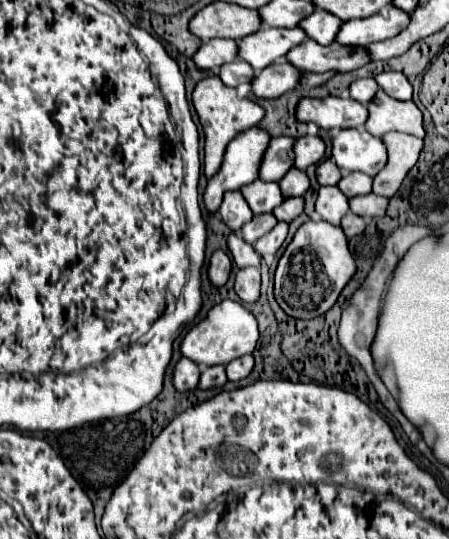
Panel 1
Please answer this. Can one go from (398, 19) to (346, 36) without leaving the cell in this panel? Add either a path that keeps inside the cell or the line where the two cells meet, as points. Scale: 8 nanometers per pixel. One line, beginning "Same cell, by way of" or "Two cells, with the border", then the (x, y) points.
Same cell, by way of (372, 29)

